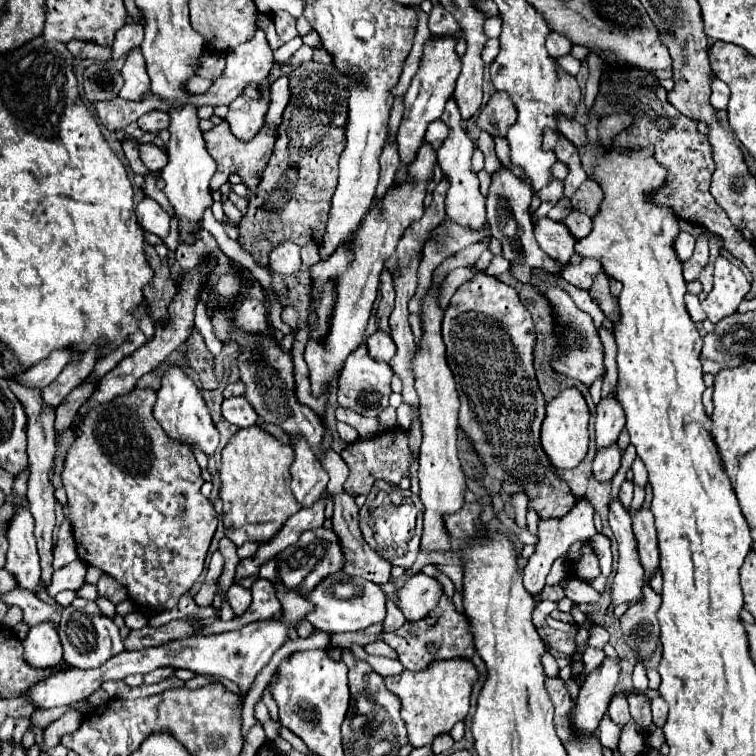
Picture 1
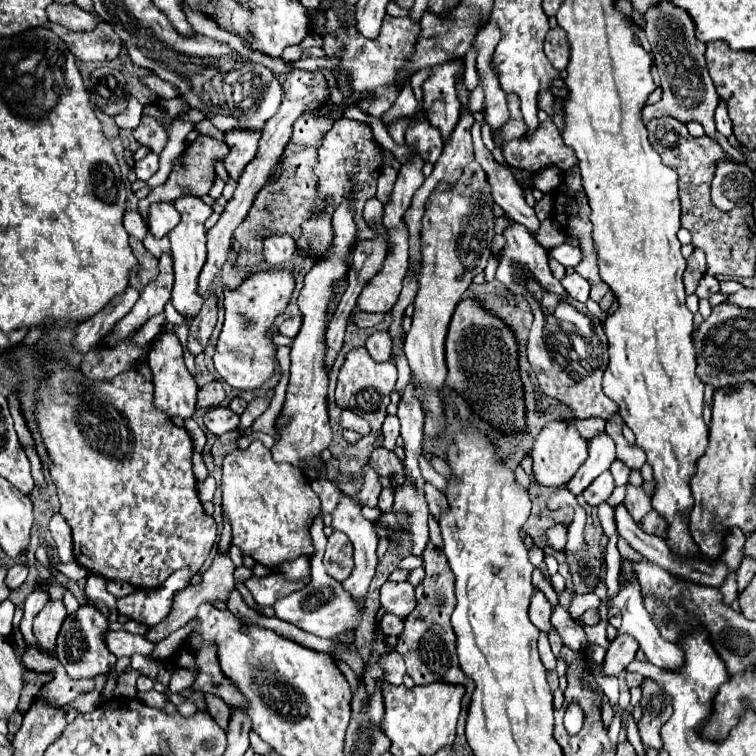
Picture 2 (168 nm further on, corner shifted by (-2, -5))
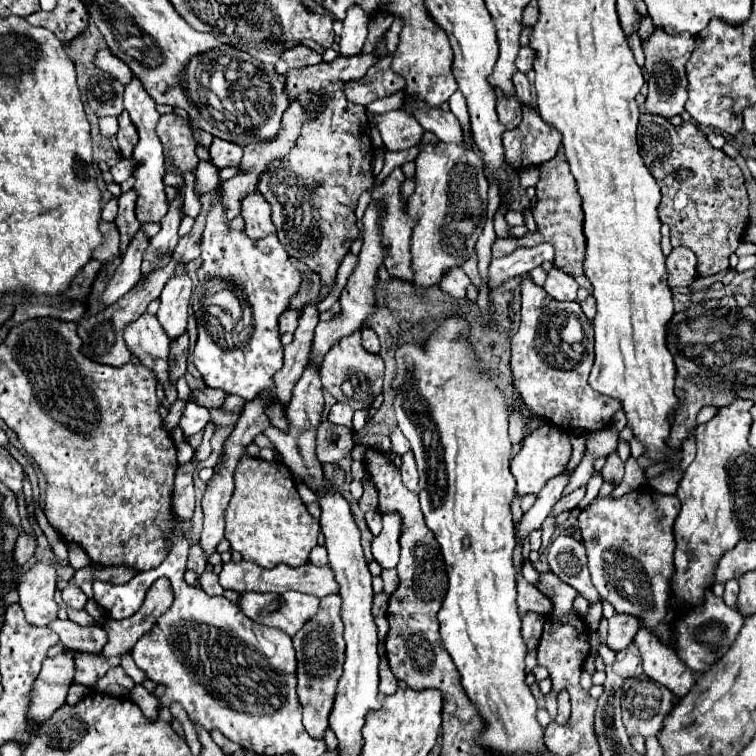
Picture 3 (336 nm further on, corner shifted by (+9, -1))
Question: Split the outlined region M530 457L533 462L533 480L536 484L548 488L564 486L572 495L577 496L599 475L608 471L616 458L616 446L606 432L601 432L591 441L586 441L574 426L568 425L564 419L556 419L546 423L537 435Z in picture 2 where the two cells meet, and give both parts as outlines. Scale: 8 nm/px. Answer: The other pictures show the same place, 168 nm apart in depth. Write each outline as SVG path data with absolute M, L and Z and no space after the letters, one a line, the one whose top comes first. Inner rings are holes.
M564 419L546 423L533 442L530 457L532 459L533 480L536 484L548 488L560 488L573 478L577 470L588 457L588 441L574 426Z
M606 432L597 434L594 439L588 441L588 457L586 461L579 467L573 478L566 483L565 488L572 495L581 495L592 481L605 471L608 471L615 458L616 446L613 439Z

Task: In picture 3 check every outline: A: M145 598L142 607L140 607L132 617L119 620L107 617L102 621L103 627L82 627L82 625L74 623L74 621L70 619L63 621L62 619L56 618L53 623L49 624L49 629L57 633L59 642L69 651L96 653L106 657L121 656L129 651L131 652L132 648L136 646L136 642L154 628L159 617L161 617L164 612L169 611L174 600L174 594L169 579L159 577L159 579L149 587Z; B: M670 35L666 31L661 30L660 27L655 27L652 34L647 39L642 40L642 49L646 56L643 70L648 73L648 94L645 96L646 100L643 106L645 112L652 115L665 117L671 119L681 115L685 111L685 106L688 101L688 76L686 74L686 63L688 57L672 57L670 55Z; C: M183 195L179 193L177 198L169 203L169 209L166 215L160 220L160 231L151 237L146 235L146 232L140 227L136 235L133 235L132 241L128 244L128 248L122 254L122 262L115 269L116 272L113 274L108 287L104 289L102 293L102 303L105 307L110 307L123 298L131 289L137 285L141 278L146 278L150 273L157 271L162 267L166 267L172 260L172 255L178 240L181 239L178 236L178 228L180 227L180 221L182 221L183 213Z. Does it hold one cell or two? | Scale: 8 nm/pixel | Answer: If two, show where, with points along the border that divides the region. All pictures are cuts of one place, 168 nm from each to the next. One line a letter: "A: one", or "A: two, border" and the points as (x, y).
A: two, border (102, 628), (107, 634), (107, 641), (102, 647), (101, 653)
B: one
C: two, border (149, 238), (147, 247), (142, 253), (140, 264), (141, 277)

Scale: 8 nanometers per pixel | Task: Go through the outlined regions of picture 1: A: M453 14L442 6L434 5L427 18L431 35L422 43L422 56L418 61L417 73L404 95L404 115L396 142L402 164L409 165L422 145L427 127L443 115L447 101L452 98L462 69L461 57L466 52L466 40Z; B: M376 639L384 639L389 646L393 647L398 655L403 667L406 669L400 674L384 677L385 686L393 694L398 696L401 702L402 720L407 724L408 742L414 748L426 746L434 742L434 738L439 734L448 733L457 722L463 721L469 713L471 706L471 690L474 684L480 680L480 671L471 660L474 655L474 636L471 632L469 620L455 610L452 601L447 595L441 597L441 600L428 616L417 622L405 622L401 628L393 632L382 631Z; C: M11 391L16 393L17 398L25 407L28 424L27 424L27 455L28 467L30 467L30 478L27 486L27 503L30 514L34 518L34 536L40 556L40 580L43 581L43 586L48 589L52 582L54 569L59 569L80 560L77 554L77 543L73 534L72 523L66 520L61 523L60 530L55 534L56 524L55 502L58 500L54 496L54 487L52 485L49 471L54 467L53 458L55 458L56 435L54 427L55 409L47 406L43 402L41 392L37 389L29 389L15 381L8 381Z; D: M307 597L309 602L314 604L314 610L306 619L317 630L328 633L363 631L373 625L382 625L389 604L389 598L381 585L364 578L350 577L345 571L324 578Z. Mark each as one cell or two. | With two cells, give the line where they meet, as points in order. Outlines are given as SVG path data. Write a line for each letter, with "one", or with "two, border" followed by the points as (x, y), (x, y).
A: two, border (431, 35), (446, 33), (454, 35), (456, 37), (454, 49), (460, 57)
B: two, border (470, 659), (461, 656), (434, 659), (421, 669), (406, 669)
C: two, border (55, 534), (52, 547), (53, 559), (51, 562), (54, 568)
D: one

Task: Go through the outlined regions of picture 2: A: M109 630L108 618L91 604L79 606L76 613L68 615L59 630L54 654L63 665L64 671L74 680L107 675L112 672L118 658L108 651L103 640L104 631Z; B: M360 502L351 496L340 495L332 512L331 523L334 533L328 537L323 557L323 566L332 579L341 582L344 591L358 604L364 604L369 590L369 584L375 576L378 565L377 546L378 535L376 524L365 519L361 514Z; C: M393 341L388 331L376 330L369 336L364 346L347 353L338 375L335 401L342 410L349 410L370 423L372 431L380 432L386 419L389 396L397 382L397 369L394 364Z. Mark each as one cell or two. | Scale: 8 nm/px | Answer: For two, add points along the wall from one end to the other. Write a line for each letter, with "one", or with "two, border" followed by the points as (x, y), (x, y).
A: one
B: two, border (335, 530), (340, 530), (352, 546), (351, 570), (342, 582)
C: two, border (364, 345), (368, 354), (375, 360), (384, 361), (392, 359)

